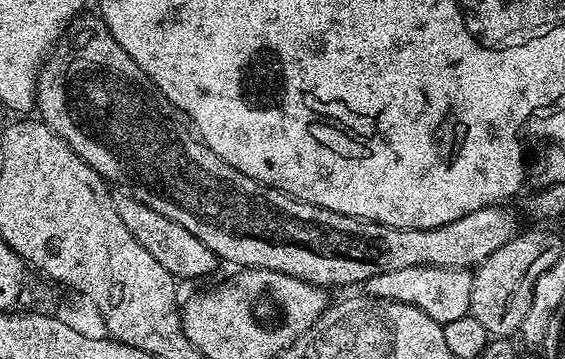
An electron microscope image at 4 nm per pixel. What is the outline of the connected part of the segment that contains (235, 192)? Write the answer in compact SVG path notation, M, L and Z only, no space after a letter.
M79 17L76 25L69 31L70 51L63 58L56 59L57 57L55 57L53 60L47 61L39 69L38 83L34 93L36 111L38 110L37 117L45 122L48 128L52 128L52 132L56 132L56 136L60 136L60 140L67 142L72 148L72 152L76 152L76 156L80 156L80 160L84 160L84 164L88 164L93 168L100 177L106 179L107 183L113 184L115 187L118 185L118 188L130 193L136 200L140 200L140 204L152 208L152 212L160 212L160 216L168 216L168 220L180 224L180 228L188 228L188 232L192 232L192 236L196 236L196 240L208 244L208 248L212 248L212 252L223 263L231 262L234 268L249 268L252 270L268 268L276 272L284 272L288 276L296 276L300 280L311 282L312 285L323 288L354 286L357 282L358 285L364 284L372 276L380 276L380 272L400 272L400 268L408 268L409 266L447 266L448 268L460 268L461 270L477 268L481 262L488 260L488 256L492 256L492 252L496 252L496 248L504 248L504 244L508 244L508 240L512 240L515 234L519 233L520 225L518 226L517 216L512 211L505 210L507 207L502 204L485 206L468 216L460 216L460 220L452 220L452 224L444 224L440 228L401 230L400 228L385 226L379 222L369 222L363 218L344 216L340 212L332 212L328 208L313 206L307 202L301 202L299 198L291 198L289 194L283 194L281 190L274 190L271 186L260 184L256 180L244 176L244 172L232 168L232 164L220 160L220 156L216 156L216 152L212 152L207 148L185 125L182 127L178 123L179 115L174 107L171 106L170 101L154 87L150 77L140 68L140 64L136 64L136 60L132 60L132 56L128 56L128 52L124 52L124 48L120 48L120 44L114 39L112 32L106 27L106 23L102 21L101 17L86 17Z

